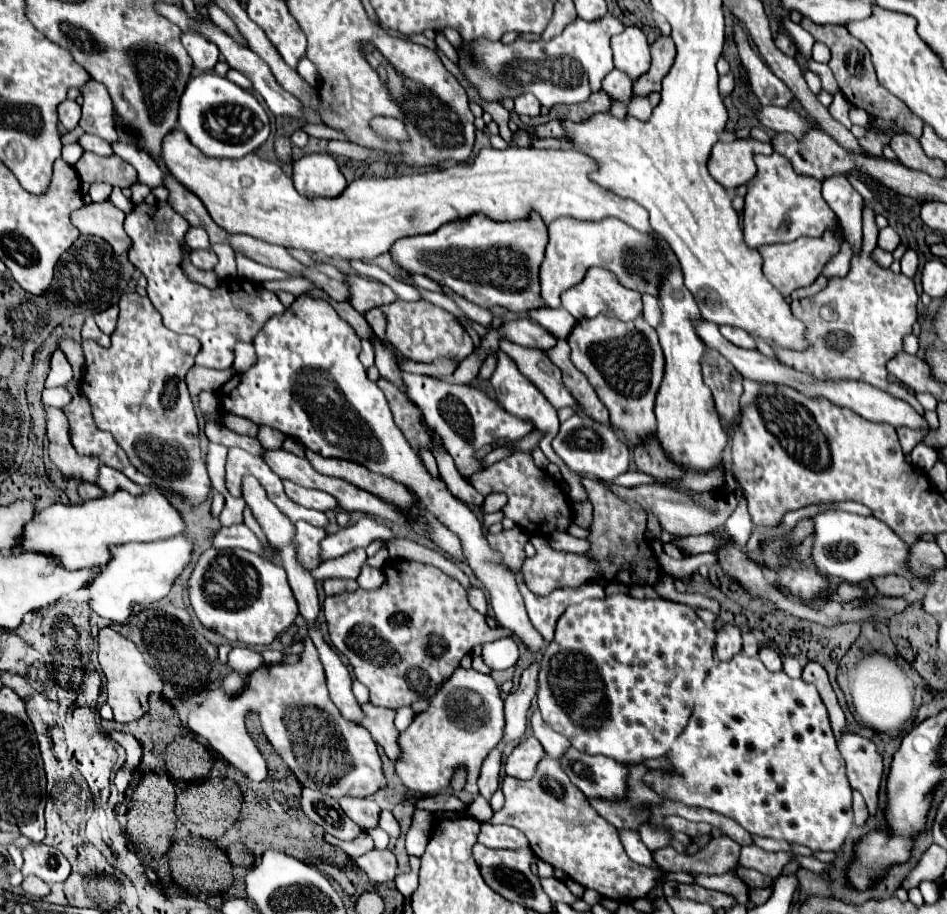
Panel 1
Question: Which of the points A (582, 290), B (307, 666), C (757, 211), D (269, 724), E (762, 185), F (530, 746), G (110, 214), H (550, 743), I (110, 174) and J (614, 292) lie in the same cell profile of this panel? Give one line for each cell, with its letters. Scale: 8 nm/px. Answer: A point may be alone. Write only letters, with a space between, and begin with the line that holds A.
A J
B D
C E
F
G
H
I

